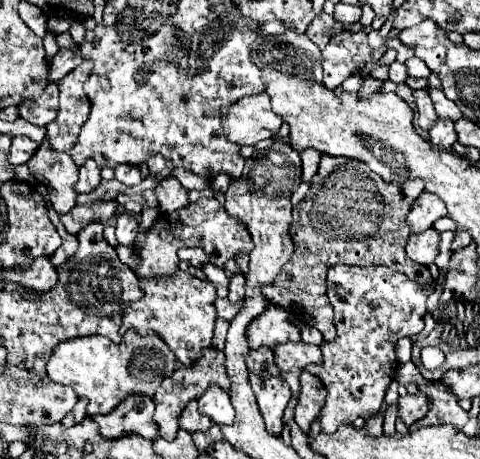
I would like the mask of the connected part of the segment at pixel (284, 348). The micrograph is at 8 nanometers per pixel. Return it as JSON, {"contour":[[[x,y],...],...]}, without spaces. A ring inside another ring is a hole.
{"contour":[[[282,344],[274,348],[274,362],[282,374],[290,372],[292,368],[304,370],[308,364],[320,364],[322,352],[318,346],[310,344]]]}

